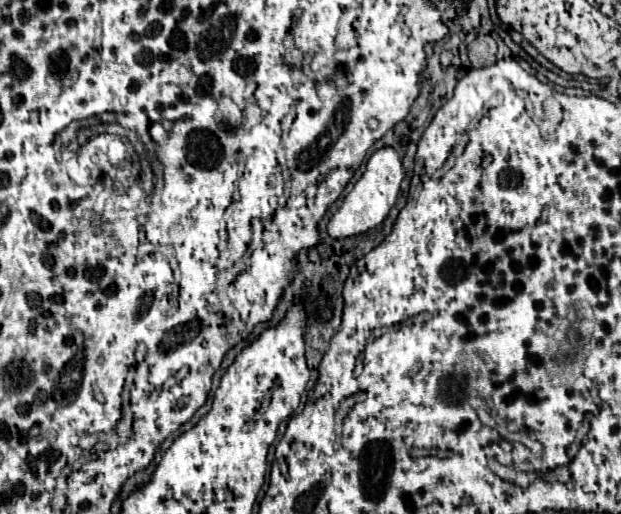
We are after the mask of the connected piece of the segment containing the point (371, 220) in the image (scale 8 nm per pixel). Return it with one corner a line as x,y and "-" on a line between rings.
393,148
377,150
369,158
367,168
365,168
363,176
359,178
359,182
355,184
355,188
345,196
339,210
331,216
331,220
327,224
328,235
335,239
346,238
365,233
367,230
379,226
397,200
401,180
403,180
403,168
401,168
399,154

